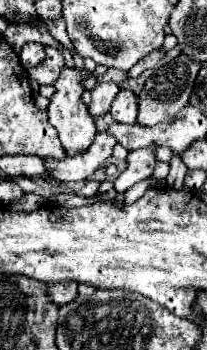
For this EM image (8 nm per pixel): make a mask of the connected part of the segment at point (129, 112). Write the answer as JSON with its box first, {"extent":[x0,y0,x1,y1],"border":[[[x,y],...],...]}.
{"extent":[110,89,138,123],"border":[[[120,89],[110,113],[118,123],[134,123],[138,115],[138,97],[130,89]]]}

